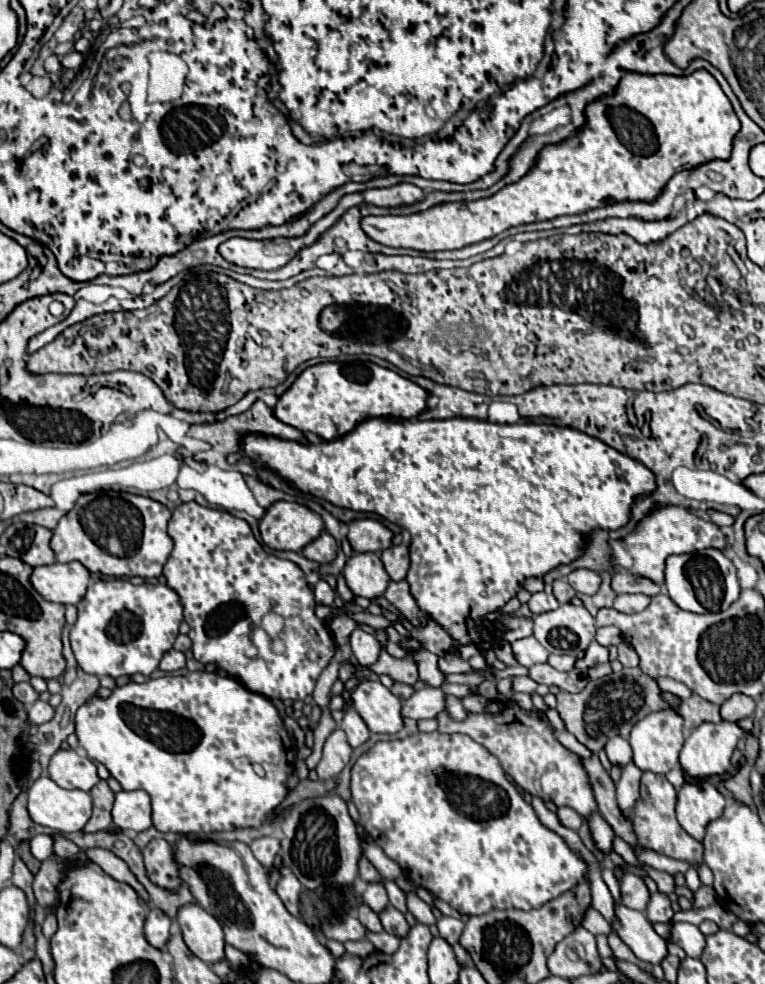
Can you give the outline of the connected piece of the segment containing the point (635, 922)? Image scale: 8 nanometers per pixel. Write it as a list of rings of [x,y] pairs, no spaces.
[[[624,905],[616,907],[614,929],[618,937],[632,949],[632,953],[650,965],[660,965],[668,955],[666,941],[654,931],[648,917],[640,911],[628,909]]]

